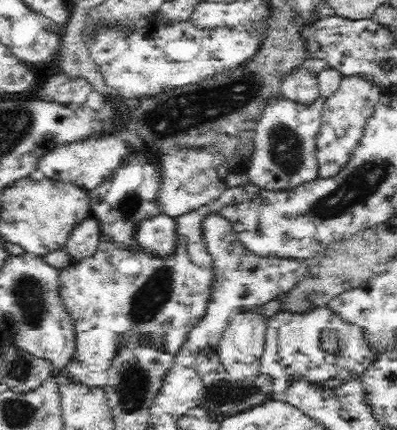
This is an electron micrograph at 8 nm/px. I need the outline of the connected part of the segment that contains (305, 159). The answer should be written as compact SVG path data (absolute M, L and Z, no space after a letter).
M328 67L317 72L320 98L313 105L306 106L280 94L272 95L268 99L259 122L255 124L254 154L251 162L245 167L252 184L268 190L284 190L319 177L317 136L322 126L322 106L326 98L338 90L344 77L342 73Z

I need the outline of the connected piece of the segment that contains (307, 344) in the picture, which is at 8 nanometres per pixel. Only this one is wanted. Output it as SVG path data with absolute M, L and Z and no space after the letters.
M327 306L309 313L280 311L270 318L265 328L261 373L273 378L274 398L284 400L288 390L300 380L333 392L350 381L361 380L361 376L379 362L380 354L374 352L368 337L365 328L342 320Z

